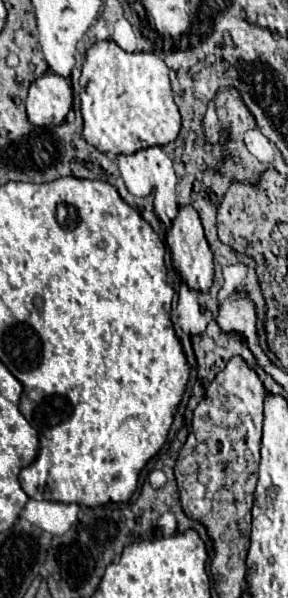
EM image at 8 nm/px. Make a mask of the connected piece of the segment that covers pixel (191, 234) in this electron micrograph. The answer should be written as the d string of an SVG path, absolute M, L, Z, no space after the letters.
M182 206L176 220L172 222L170 230L168 230L168 238L166 238L172 258L174 258L174 266L178 268L180 276L184 278L184 282L188 284L188 288L206 294L212 286L212 278L214 278L214 266L212 266L212 252L210 246L206 242L204 236L204 228L202 222L198 218L198 212L192 206Z

